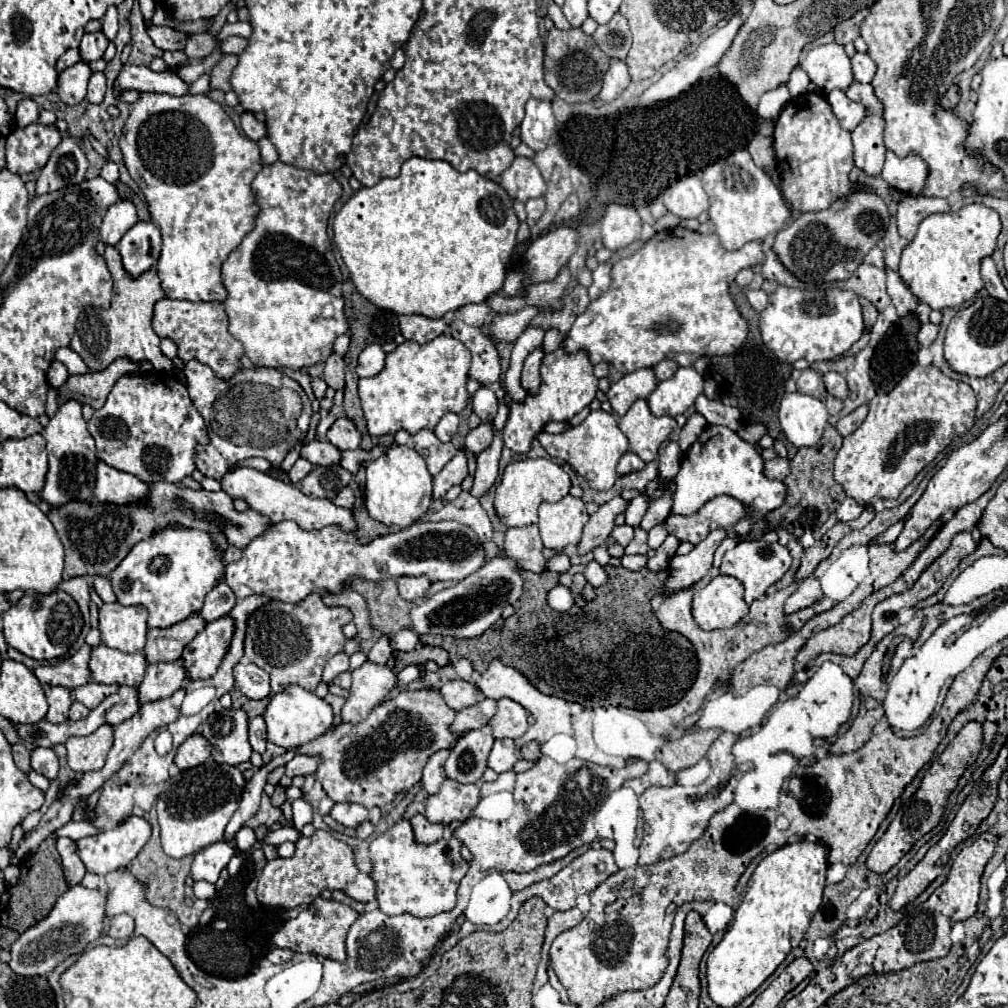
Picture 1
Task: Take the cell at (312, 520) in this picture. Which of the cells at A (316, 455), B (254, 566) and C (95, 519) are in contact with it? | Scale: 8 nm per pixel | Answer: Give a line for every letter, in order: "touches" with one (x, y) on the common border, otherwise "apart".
A: apart
B: touches (315, 529)
C: touches (262, 514)

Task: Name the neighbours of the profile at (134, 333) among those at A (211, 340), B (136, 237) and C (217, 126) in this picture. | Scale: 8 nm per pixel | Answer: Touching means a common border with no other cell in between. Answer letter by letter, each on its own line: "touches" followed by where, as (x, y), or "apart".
A: touches (152, 315)
B: touches (124, 267)
C: touches (160, 281)

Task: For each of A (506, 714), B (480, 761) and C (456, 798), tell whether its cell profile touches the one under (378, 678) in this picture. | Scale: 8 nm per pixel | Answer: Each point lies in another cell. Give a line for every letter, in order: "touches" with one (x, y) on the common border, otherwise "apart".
A: apart
B: apart
C: apart

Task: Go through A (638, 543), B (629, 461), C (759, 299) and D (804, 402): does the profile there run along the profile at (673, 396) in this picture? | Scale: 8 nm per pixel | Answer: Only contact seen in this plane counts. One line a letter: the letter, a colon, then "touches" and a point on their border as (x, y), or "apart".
A: apart
B: apart
C: apart
D: apart

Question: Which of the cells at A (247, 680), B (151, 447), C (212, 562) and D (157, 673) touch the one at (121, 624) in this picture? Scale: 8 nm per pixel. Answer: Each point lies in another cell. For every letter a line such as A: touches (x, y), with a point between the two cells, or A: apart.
A: apart
B: apart
C: touches (137, 604)
D: apart

